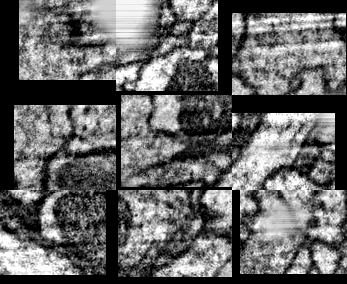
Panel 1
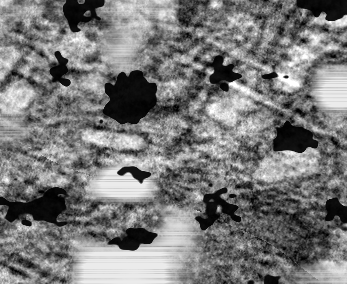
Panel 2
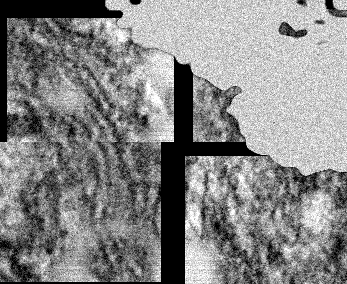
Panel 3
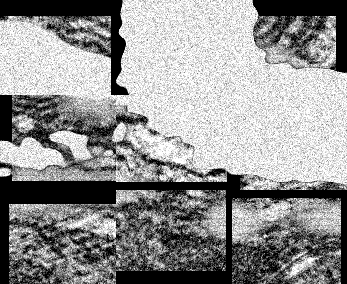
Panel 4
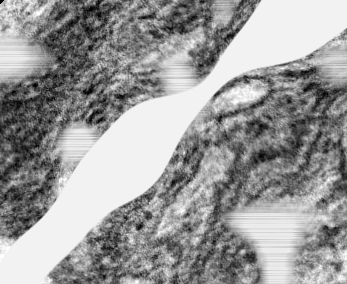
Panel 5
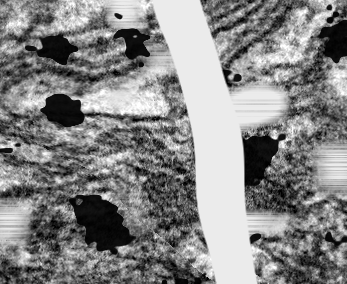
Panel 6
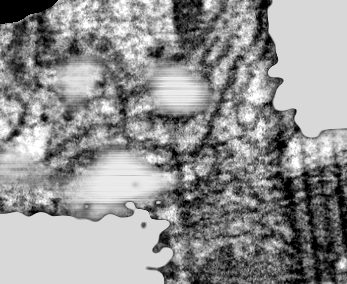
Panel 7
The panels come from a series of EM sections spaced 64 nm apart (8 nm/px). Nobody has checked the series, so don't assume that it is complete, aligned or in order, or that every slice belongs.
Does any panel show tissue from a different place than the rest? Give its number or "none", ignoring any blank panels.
1

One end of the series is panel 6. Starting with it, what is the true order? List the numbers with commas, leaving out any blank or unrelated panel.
6, 4, 5, 3, 2, 7

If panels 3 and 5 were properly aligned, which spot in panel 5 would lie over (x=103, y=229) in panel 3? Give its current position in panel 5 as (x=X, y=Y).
(x=300, y=154)

